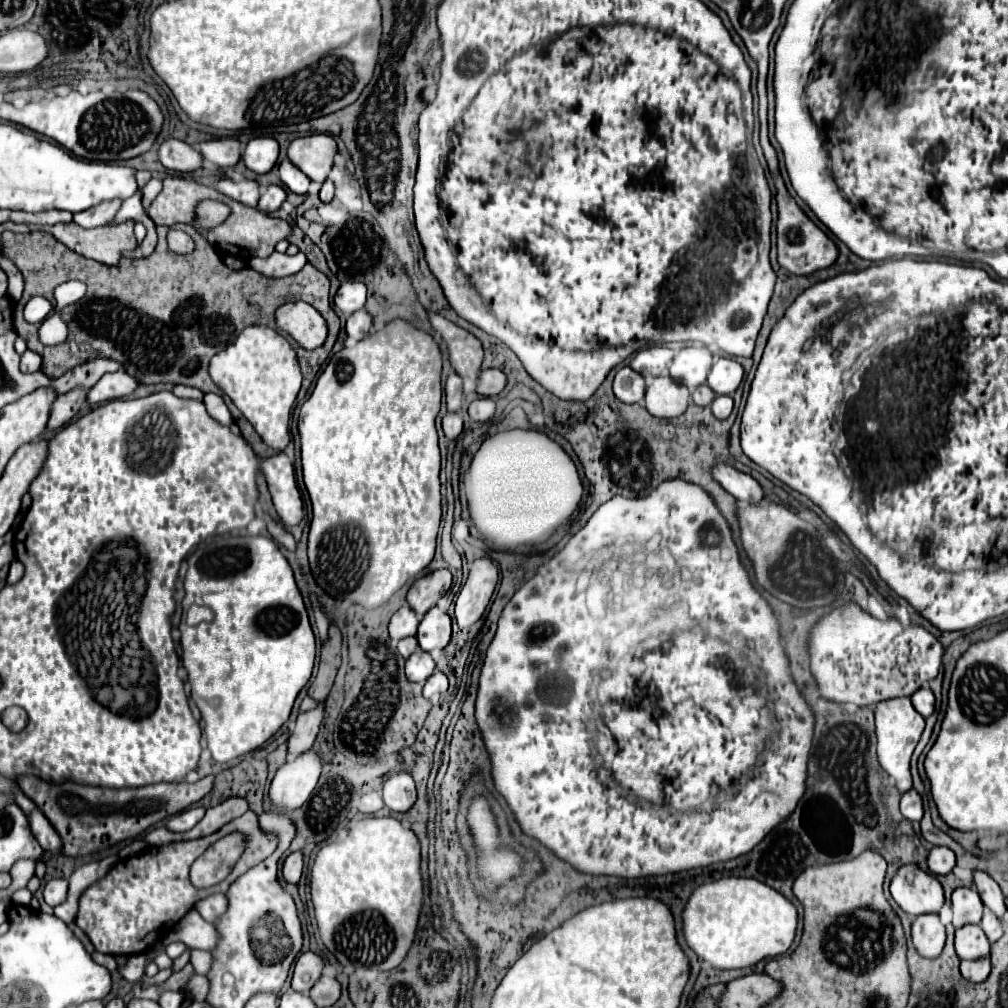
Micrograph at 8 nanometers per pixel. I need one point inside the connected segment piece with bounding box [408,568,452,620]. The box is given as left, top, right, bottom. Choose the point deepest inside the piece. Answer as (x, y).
(424, 594)

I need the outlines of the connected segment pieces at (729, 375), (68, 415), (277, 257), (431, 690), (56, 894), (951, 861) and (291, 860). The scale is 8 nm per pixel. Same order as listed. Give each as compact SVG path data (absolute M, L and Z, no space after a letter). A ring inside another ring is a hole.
M716 358L706 384L716 394L732 396L734 390L738 388L738 384L742 382L742 376L744 376L744 370L734 358Z
M78 388L74 392L68 392L66 396L58 396L52 404L44 438L54 434L56 430L60 430L64 424L68 424L82 406L86 406L86 392L82 392Z
M274 252L266 260L250 260L248 266L262 272L264 276L282 278L282 276L290 276L290 274L296 274L298 270L302 270L306 262L308 260L306 260L306 256L302 252L298 252L296 256L286 256L286 254Z
M434 672L434 674L426 680L422 694L424 694L424 698L430 700L434 694L444 694L446 688L448 688L448 678L446 678L442 672Z
M52 878L46 886L44 886L44 900L50 906L58 906L62 900L66 900L66 892L68 892L68 884L66 878Z
M934 846L930 852L928 852L928 870L932 874L948 874L952 872L954 864L956 864L956 858L954 858L954 852L946 846Z
M294 852L290 854L286 860L284 860L284 866L282 866L282 878L284 882L288 884L298 884L300 880L300 874L302 874L302 854L300 852Z

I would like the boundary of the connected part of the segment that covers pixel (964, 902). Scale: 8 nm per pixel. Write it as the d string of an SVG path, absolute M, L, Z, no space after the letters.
M956 888L952 892L952 910L954 910L954 928L966 924L980 924L984 904L974 888Z

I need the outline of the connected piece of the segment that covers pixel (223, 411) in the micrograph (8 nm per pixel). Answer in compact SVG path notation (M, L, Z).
M206 394L206 396L204 396L204 404L206 404L208 414L210 414L214 420L218 420L220 424L230 426L230 424L234 422L232 416L230 416L228 406L226 406L224 400L222 400L222 396L218 396L218 394Z

